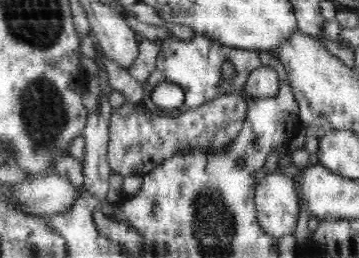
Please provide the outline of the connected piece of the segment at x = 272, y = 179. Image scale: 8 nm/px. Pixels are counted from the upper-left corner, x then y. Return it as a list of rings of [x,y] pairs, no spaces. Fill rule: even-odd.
[[[279,171],[257,179],[254,201],[261,228],[273,238],[294,235],[300,202],[294,175]]]

